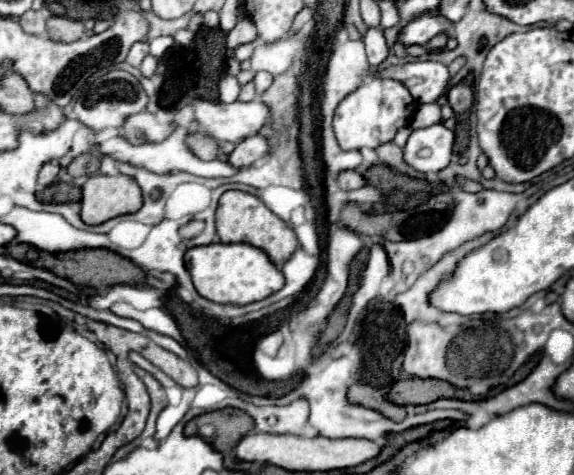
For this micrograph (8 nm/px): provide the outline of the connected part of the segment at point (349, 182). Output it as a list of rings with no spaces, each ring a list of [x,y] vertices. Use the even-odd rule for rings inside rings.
[[[344,170],[344,174],[338,174],[336,178],[336,184],[342,188],[342,190],[356,190],[356,188],[362,188],[366,184],[364,176],[356,170]]]

